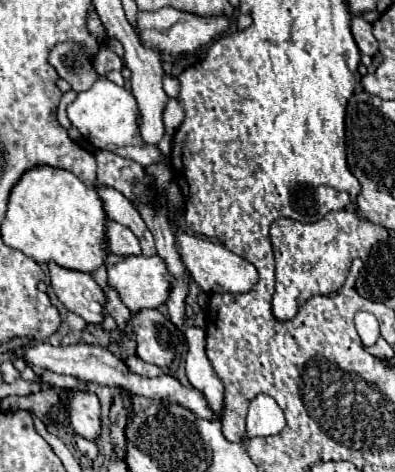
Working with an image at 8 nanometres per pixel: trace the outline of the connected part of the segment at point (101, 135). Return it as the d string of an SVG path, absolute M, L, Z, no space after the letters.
M99 78L89 90L77 94L75 102L67 106L67 116L71 124L81 132L81 136L85 136L99 150L109 150L117 156L131 158L141 166L149 166L161 160L161 152L155 146L143 142L139 134L139 126L135 124L137 102L133 94L127 88L121 88L107 78Z

